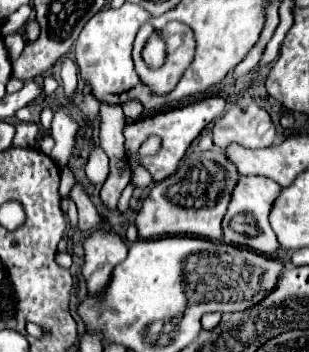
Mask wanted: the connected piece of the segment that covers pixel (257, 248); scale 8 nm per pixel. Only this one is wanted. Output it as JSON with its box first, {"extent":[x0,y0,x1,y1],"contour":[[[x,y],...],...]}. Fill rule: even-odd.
{"extent":[222,176,280,258],"contour":[[[242,176],[240,178],[240,184],[236,186],[236,192],[232,192],[232,204],[224,216],[224,224],[222,224],[222,230],[224,230],[224,242],[226,244],[236,244],[236,246],[246,246],[266,258],[272,258],[280,244],[276,240],[276,234],[270,226],[270,212],[272,212],[272,206],[280,194],[280,186],[274,182],[274,180],[268,180],[268,178],[262,178],[262,176]]]}

